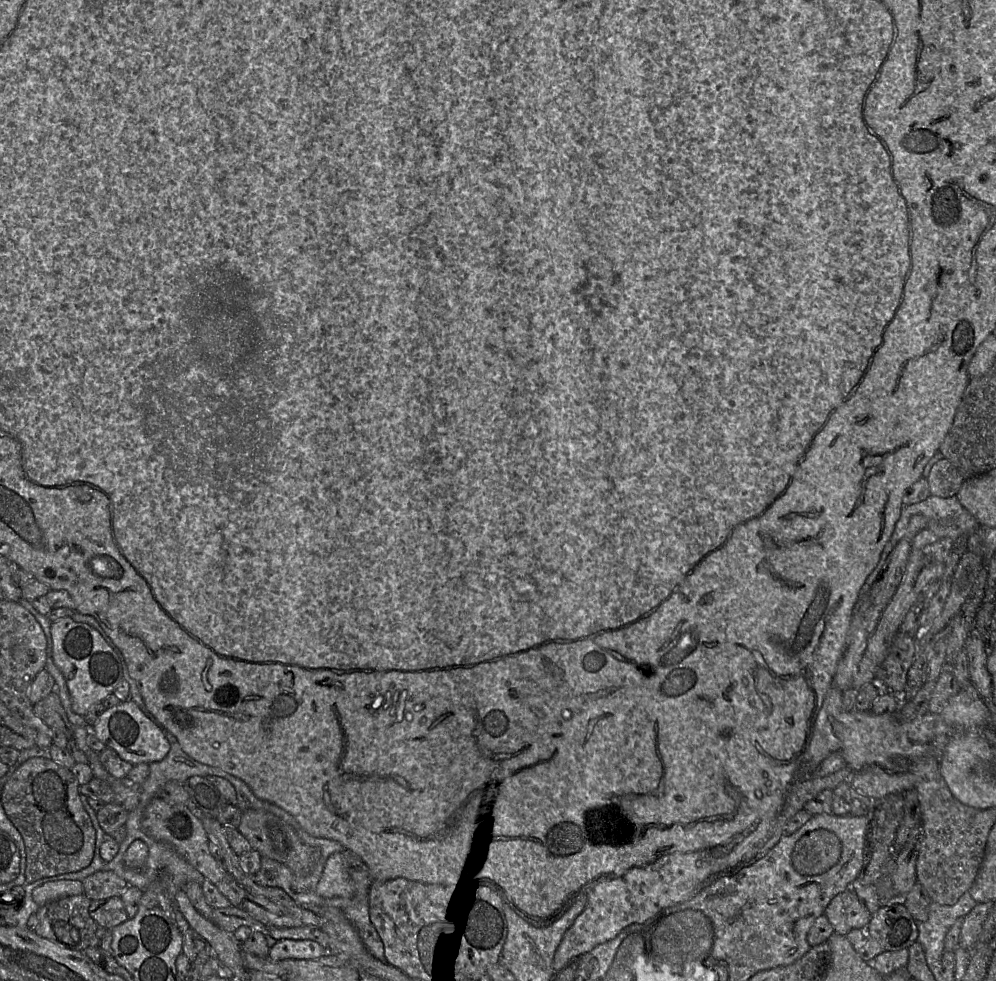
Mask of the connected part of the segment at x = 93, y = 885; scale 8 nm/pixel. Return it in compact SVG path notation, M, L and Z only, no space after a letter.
M99 870L82 880L84 894L91 900L121 896L129 886L113 871Z

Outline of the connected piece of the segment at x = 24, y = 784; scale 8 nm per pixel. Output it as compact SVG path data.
M33 757L25 761L4 785L2 805L21 834L26 848L27 882L80 871L91 864L96 831L83 807L79 788L71 769L46 757Z

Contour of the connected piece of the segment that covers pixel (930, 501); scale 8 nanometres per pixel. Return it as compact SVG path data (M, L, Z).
M930 495L925 500L915 504L902 504L901 515L895 525L892 536L884 546L877 565L867 577L864 585L861 587L861 592L868 592L868 590L878 577L882 567L886 562L886 559L892 552L893 548L902 538L905 537L910 519L913 515L923 515L927 518L934 519L928 521L927 529L931 530L938 538L950 538L951 540L953 540L953 542L956 542L961 537L969 537L971 534L976 533L977 529L980 526L976 518L961 505L956 495L948 498Z

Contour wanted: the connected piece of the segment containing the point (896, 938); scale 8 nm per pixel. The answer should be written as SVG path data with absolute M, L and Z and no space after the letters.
M895 903L893 905L881 906L872 915L866 933L868 937L877 940L885 951L897 951L908 949L918 940L919 925L904 903Z

